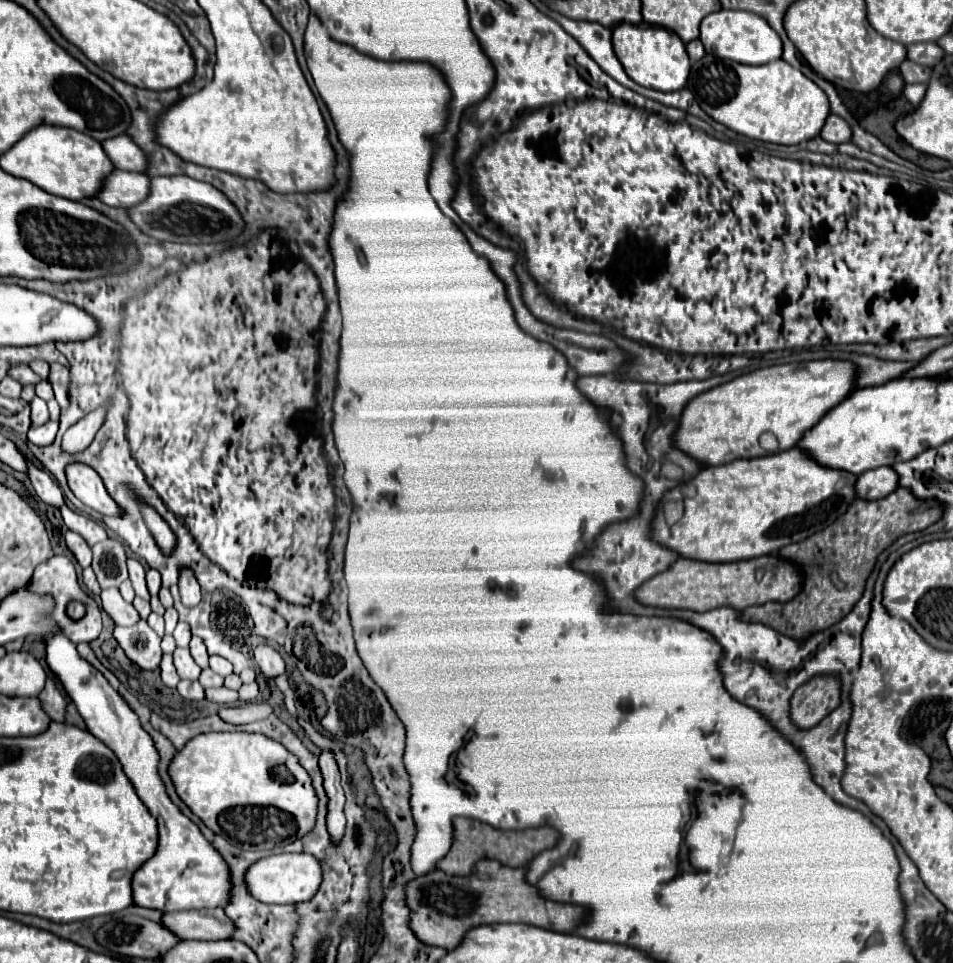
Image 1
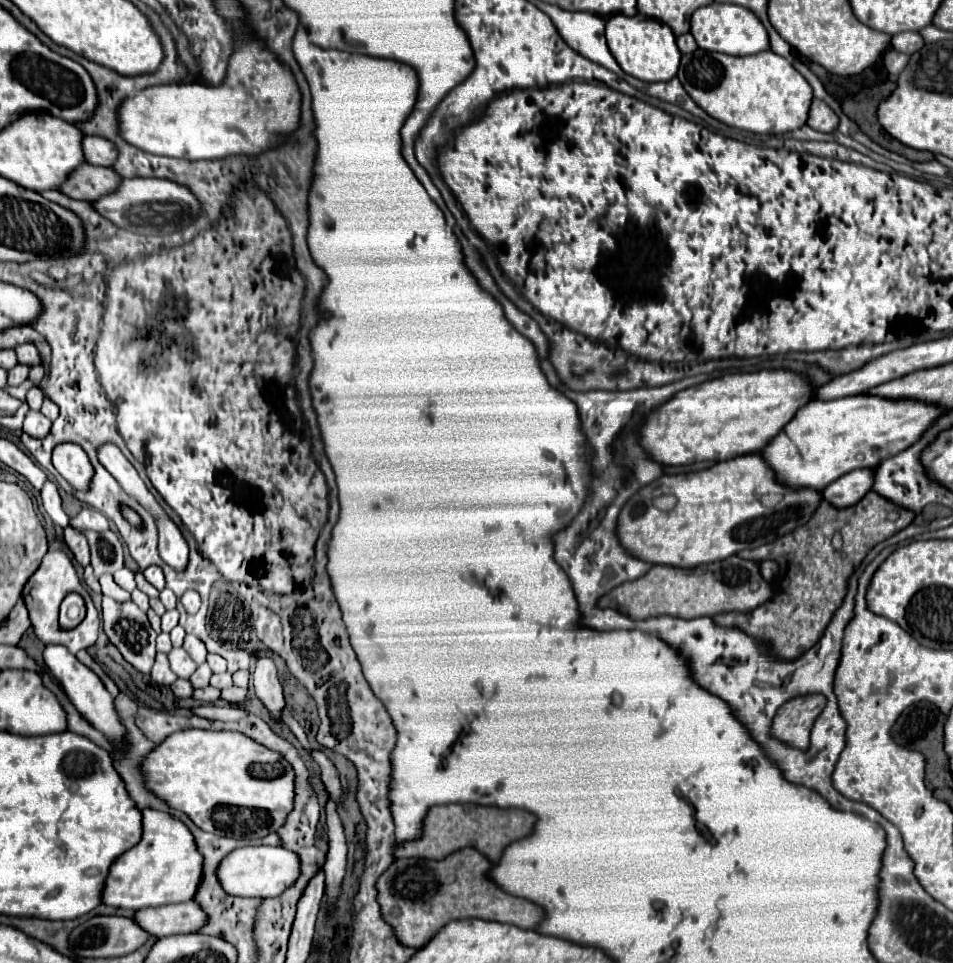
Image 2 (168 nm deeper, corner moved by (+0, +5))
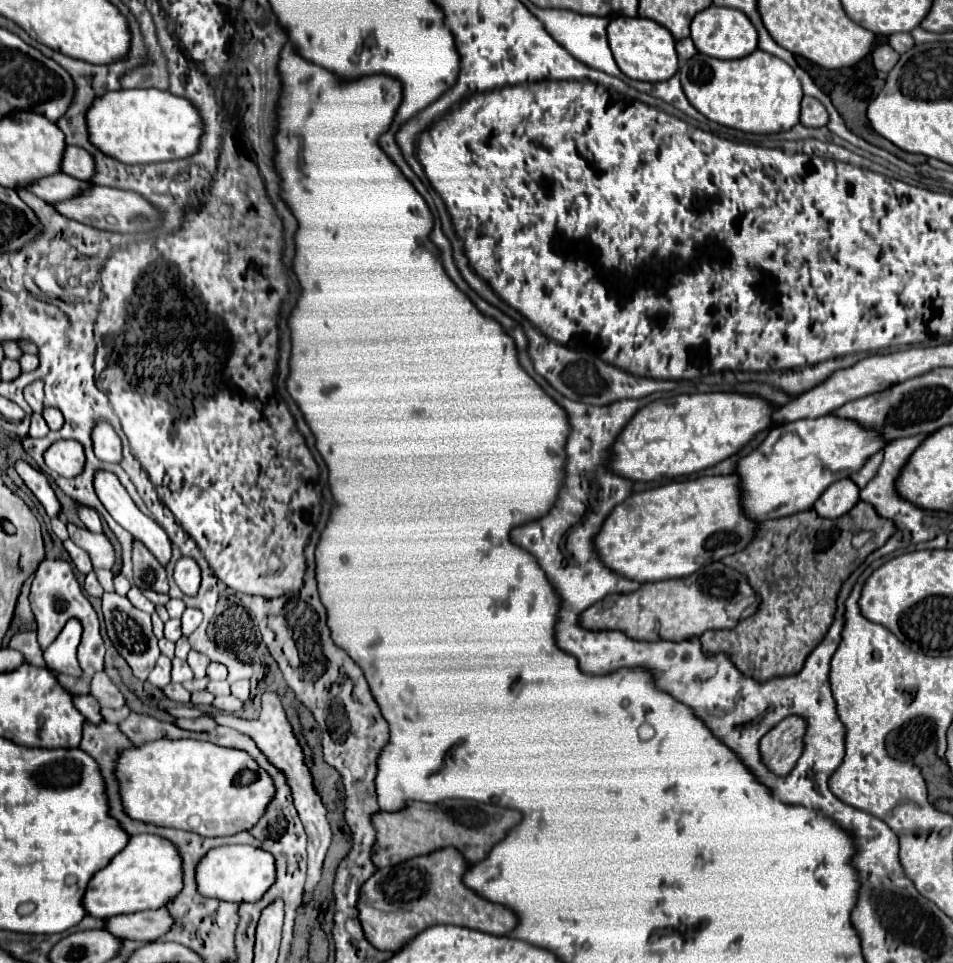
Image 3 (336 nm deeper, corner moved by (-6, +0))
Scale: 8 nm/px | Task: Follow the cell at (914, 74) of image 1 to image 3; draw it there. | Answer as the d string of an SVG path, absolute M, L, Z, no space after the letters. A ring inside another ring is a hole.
M880 44L872 52L872 62L882 72L888 72L892 68L892 64L896 64L898 60L900 60L900 54L896 50L892 50L888 44Z

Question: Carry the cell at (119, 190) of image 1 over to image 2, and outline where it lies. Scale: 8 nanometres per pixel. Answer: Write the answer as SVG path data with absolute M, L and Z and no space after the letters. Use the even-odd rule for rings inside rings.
M80 165L70 173L70 177L58 187L60 193L82 199L82 201L96 201L102 195L112 193L120 183L120 177L112 167L96 167L96 165Z

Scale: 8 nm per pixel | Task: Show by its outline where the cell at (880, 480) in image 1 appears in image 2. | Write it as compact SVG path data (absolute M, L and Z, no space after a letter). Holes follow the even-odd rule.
M854 469L850 473L842 475L840 479L836 479L834 483L830 483L822 491L822 499L828 501L830 505L834 505L836 509L850 507L850 505L858 503L870 491L872 479L874 479L872 469Z

